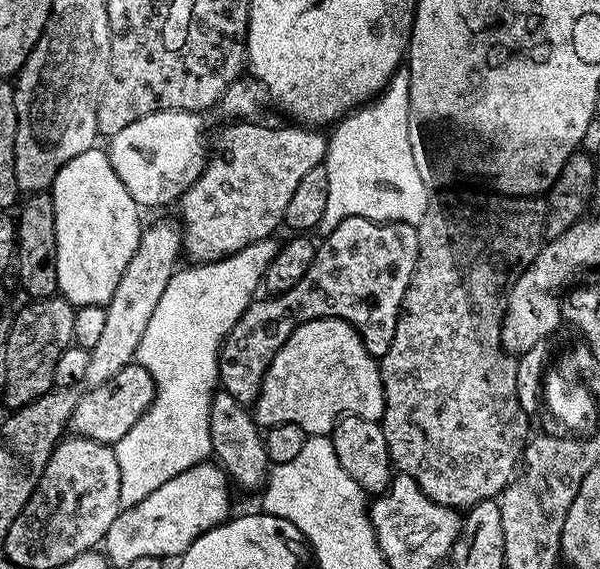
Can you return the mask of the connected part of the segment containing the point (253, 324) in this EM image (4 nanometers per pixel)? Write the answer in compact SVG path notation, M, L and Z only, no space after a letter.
M350 217L341 223L332 233L326 234L318 242L315 258L305 271L301 283L293 287L288 293L272 296L271 301L256 299L251 306L243 312L241 319L229 331L219 347L219 385L222 392L233 395L237 403L251 407L254 406L257 390L271 360L277 351L291 337L297 326L305 322L316 321L319 317L336 317L362 332L363 342L372 357L382 359L385 351L389 351L389 343L393 343L393 331L397 327L399 310L403 307L405 291L411 282L411 276L417 263L419 250L419 231L416 226L407 225L403 221L370 221L364 217Z

